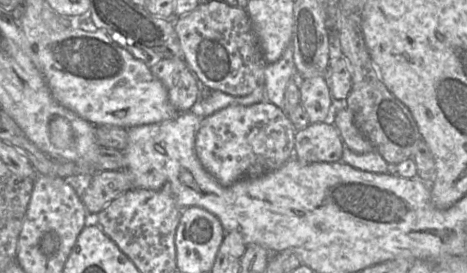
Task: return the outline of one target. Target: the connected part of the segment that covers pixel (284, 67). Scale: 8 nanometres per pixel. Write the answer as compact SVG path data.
M290 42L279 60L265 68L266 100L282 109L288 82L297 75L293 60L293 44Z

